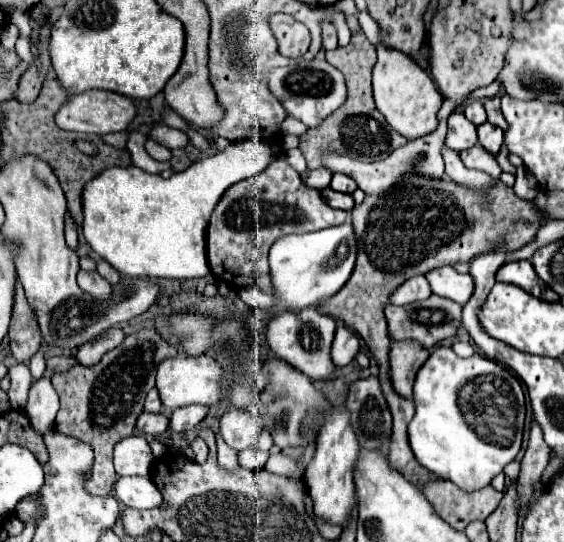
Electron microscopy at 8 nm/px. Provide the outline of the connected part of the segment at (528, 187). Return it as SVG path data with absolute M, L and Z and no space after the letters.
M519 166L517 174L515 174L515 186L513 186L513 190L521 198L535 200L535 196L537 196L537 180L533 180L533 174L529 174L529 170Z

